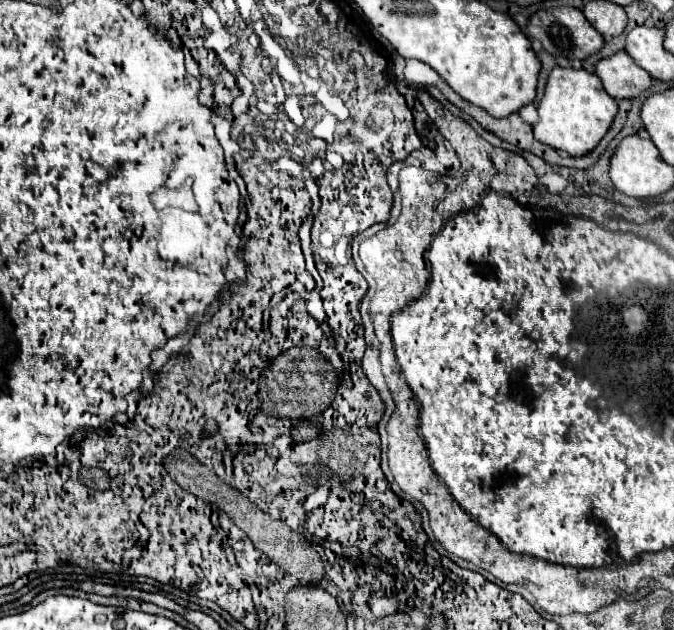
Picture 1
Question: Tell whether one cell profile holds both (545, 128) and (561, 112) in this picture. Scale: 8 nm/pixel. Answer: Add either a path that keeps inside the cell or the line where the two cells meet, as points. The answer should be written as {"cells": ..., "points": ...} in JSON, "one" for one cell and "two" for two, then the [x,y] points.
{"cells":"one","points":[[557,124]]}

